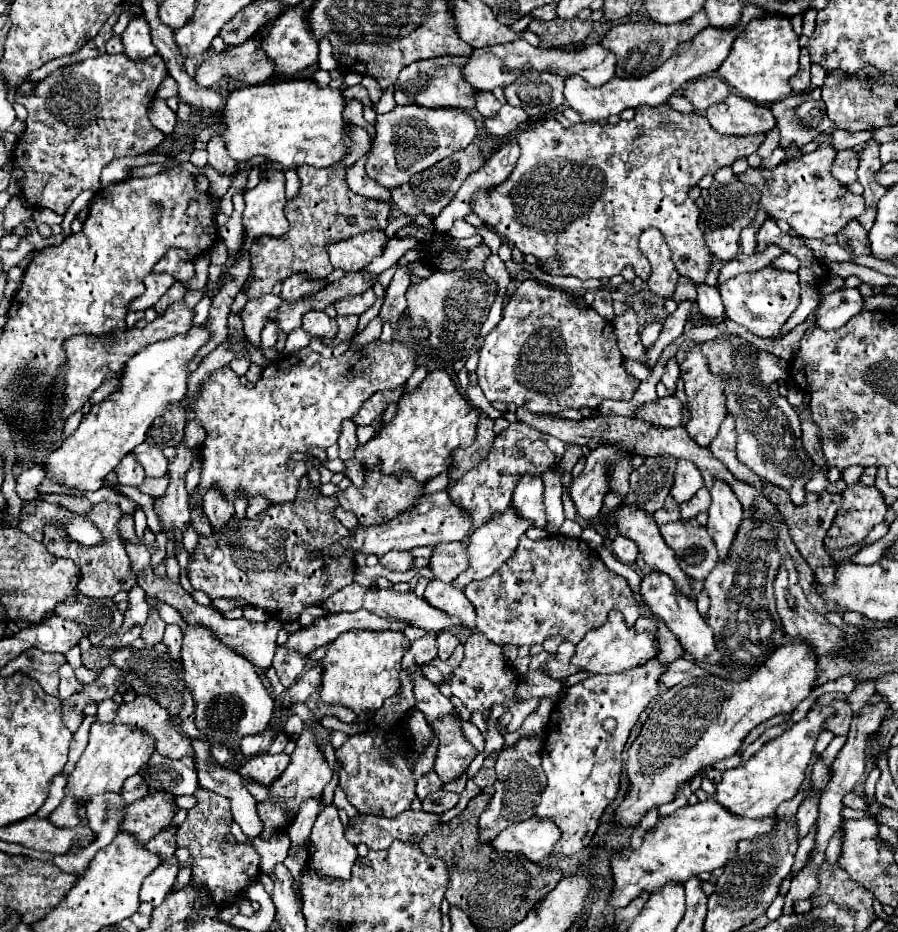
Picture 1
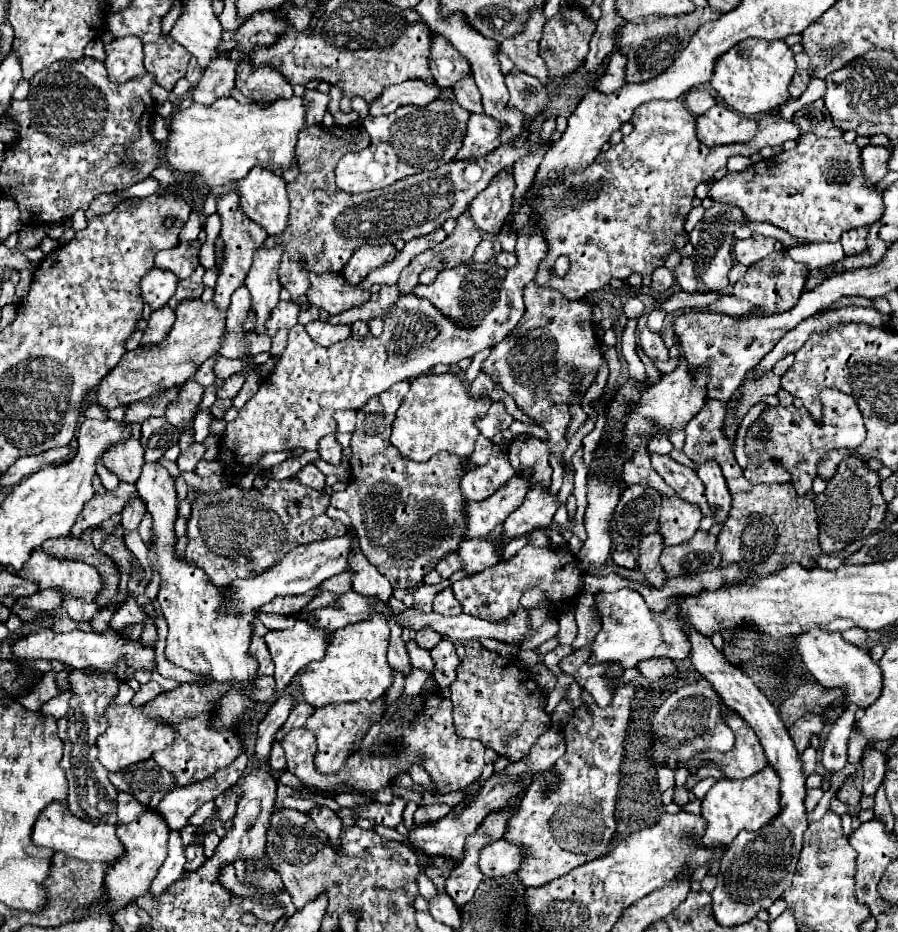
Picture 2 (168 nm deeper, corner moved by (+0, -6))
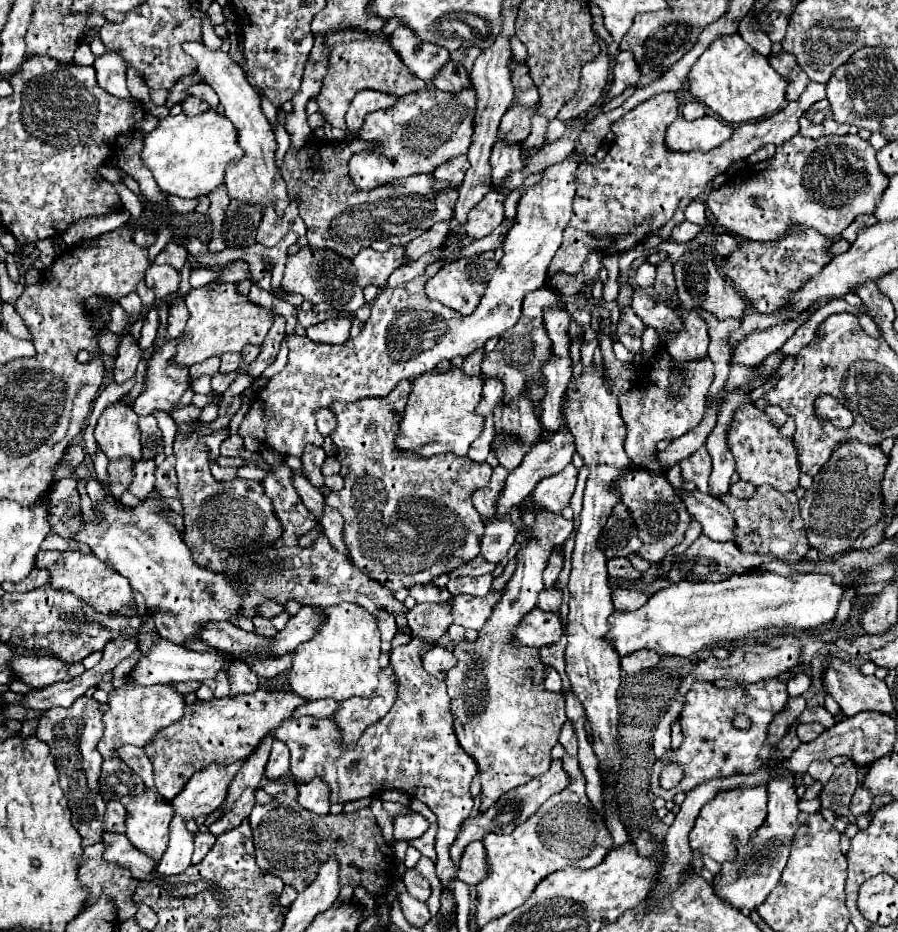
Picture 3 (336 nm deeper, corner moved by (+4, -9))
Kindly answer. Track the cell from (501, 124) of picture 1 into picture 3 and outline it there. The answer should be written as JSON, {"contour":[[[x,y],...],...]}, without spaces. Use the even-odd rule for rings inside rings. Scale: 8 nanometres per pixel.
{"contour":[[[458,157],[456,161],[450,161],[448,165],[440,165],[440,169],[434,169],[432,177],[434,177],[434,191],[446,191],[452,187],[460,187],[464,173],[468,171],[468,159],[466,157]]]}

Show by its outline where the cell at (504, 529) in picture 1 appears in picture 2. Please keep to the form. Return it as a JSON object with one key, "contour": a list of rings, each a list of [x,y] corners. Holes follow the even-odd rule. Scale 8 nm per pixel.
{"contour":[[[540,486],[530,488],[524,502],[504,520],[504,540],[520,538],[536,528],[548,528],[556,508],[558,498],[550,496],[548,490],[540,490]]]}

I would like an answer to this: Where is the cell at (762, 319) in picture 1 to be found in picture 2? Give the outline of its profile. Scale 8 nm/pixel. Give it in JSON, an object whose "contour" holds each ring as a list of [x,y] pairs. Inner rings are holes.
{"contour":[[[784,250],[772,252],[772,254],[768,254],[768,258],[764,258],[758,264],[748,268],[746,276],[734,284],[732,296],[748,300],[756,308],[754,314],[772,316],[776,312],[786,312],[792,306],[796,306],[796,302],[800,300],[802,288],[806,284],[806,278],[808,278],[808,270],[804,264],[798,264],[798,262],[786,258]]]}

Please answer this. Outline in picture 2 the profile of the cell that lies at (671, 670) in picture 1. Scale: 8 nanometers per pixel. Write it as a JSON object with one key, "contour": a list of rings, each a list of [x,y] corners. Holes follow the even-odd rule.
{"contour":[[[654,658],[654,660],[648,660],[648,662],[640,662],[638,670],[642,672],[644,678],[650,678],[650,680],[662,680],[668,674],[678,672],[676,664],[668,658]]]}

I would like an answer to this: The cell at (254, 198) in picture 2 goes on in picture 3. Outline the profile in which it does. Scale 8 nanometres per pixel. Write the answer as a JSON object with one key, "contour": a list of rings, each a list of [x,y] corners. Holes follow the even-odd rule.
{"contour":[[[188,43],[188,45],[184,45],[184,51],[196,59],[198,73],[206,77],[208,85],[220,97],[220,103],[226,109],[226,117],[232,121],[232,125],[234,125],[234,129],[238,133],[240,147],[244,149],[244,157],[240,161],[232,161],[226,167],[228,195],[232,199],[238,199],[238,201],[244,201],[244,203],[258,203],[262,207],[268,207],[268,205],[274,203],[276,213],[282,215],[284,207],[288,207],[288,199],[286,199],[288,191],[286,191],[284,179],[280,177],[280,169],[276,165],[276,159],[274,159],[278,143],[276,143],[272,125],[268,123],[266,115],[262,113],[260,95],[246,81],[244,71],[236,63],[232,63],[228,53],[210,51],[202,43]]]}

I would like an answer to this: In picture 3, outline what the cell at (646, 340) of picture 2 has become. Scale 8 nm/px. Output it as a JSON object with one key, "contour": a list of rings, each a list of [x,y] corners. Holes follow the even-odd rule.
{"contour":[[[620,309],[620,323],[616,327],[616,333],[630,333],[630,335],[642,335],[644,331],[644,323],[640,321],[640,317],[636,317],[636,313],[632,313],[630,309]]]}

